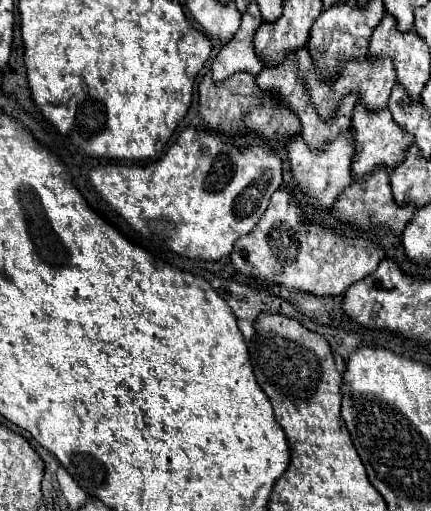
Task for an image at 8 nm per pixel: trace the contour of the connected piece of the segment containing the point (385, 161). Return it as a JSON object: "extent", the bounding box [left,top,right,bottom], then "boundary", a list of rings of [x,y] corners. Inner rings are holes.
{"extent":[352,106,412,178],"boundary":[[[356,106],[354,114],[352,114],[352,138],[354,138],[352,176],[356,176],[356,178],[370,176],[378,168],[394,170],[400,162],[404,162],[406,152],[412,146],[412,138],[408,138],[408,134],[404,134],[404,130],[400,130],[396,126],[396,122],[392,122],[388,108],[380,110],[380,114],[368,114],[368,110],[364,110],[364,106]]]}

